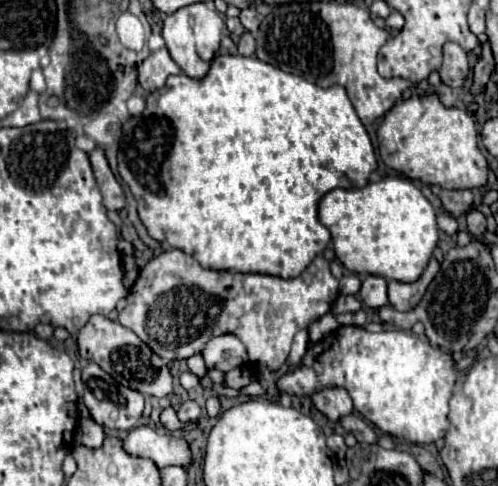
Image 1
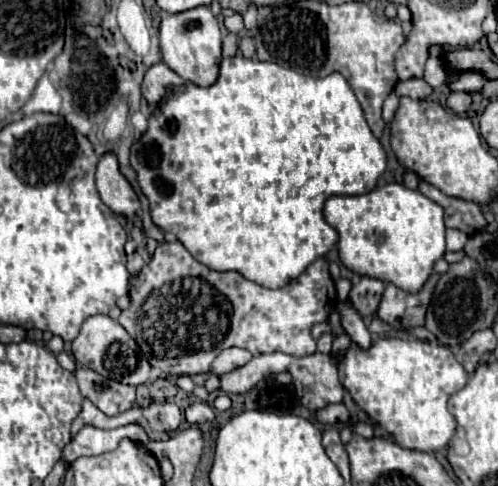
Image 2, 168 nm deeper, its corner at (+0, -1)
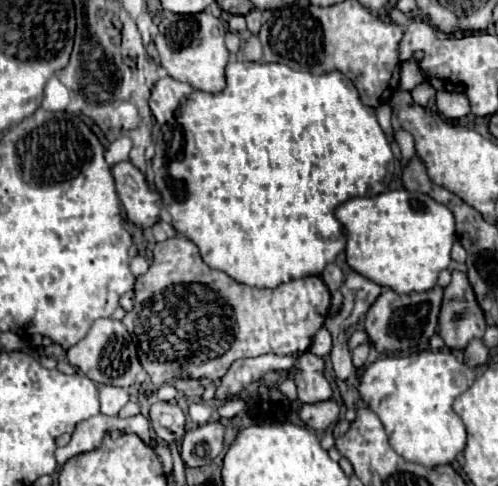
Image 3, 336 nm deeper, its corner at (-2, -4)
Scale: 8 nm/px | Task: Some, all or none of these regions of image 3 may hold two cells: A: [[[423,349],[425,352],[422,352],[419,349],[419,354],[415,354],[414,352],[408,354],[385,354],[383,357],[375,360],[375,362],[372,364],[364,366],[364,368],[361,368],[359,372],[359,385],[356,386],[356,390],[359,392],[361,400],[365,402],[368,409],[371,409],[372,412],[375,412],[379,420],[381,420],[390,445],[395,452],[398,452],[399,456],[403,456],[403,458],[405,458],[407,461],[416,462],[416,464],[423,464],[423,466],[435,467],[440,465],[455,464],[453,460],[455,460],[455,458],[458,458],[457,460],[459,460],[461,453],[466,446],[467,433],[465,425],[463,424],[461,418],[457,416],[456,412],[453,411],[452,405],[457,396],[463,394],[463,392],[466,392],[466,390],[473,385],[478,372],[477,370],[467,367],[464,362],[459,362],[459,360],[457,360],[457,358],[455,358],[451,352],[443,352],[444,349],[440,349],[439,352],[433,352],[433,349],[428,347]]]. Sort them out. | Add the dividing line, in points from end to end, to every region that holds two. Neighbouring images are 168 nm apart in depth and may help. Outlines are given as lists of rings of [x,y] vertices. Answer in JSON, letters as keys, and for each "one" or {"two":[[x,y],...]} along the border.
{"A":"one"}

